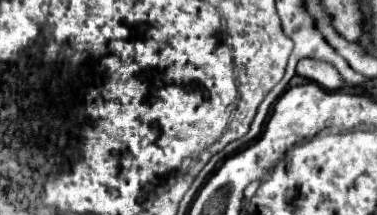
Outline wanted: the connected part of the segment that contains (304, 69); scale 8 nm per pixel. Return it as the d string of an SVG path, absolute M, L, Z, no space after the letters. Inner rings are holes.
M300 59L298 61L298 67L296 67L296 73L334 91L334 89L340 89L344 85L344 79L342 75L334 69L332 63L326 63L326 61L320 61L320 59Z

